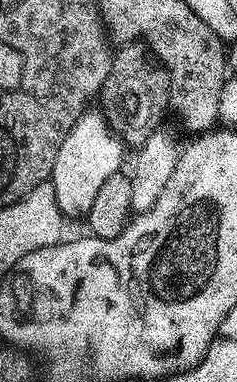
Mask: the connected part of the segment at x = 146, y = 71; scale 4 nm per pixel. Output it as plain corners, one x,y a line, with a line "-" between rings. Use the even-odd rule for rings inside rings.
125,42
121,49
116,49
109,79
111,88
113,86
121,95
121,113
117,116
121,123
120,131
130,145
139,146
162,123
165,111
170,111
173,84
169,82
169,74
156,60
148,43

